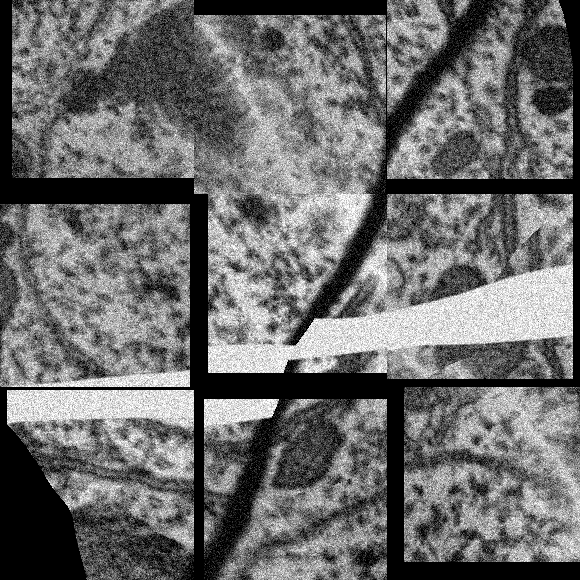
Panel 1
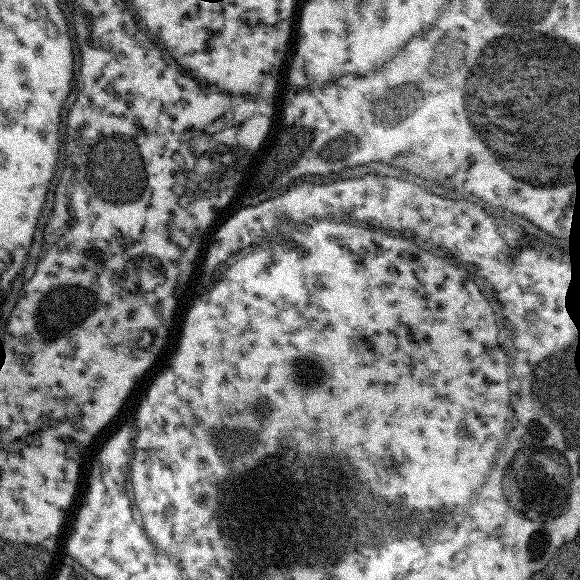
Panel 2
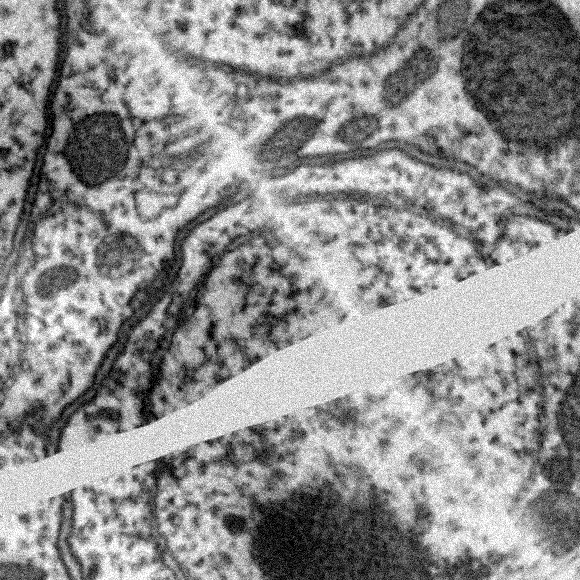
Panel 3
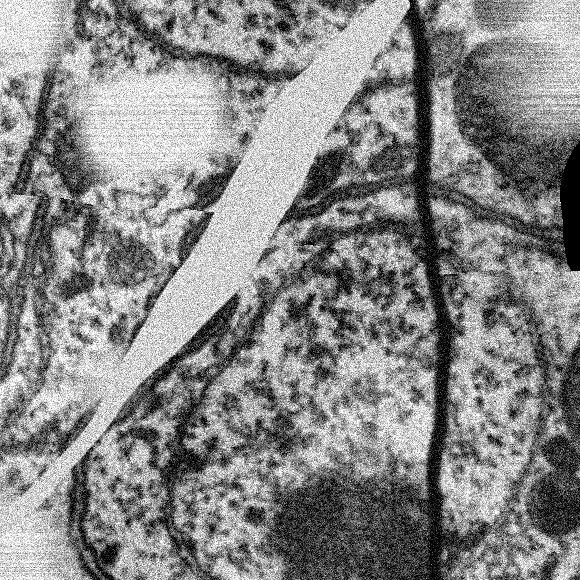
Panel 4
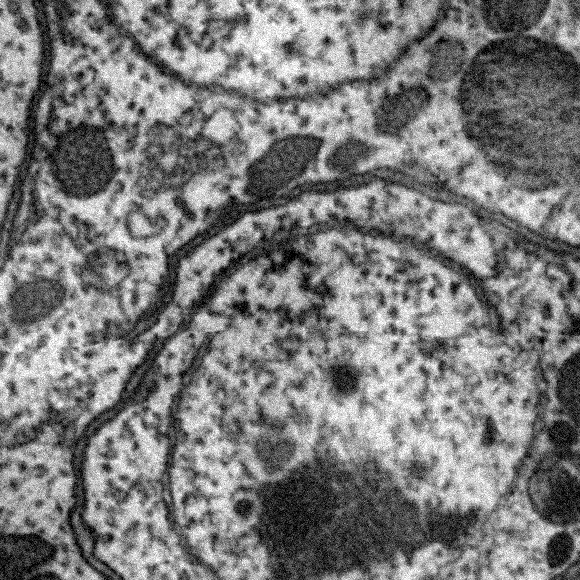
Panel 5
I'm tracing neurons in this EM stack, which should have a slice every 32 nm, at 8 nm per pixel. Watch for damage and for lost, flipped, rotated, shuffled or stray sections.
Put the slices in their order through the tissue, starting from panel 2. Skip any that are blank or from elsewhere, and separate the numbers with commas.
2, 5, 1, 3, 4

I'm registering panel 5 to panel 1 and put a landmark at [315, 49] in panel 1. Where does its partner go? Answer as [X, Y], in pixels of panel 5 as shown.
[207, 489]

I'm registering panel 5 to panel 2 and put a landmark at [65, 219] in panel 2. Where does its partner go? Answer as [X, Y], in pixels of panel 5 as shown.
[29, 212]

